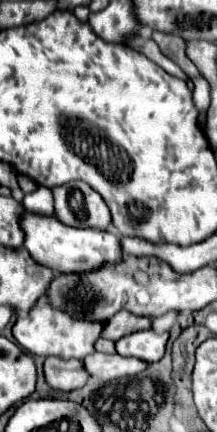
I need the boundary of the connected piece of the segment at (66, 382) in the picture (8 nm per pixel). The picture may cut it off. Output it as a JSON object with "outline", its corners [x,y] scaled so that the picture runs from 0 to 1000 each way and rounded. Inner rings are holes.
{"outline":[[[217,826],[198,845],[207,882],[253,905],[336,905],[401,887],[410,868],[392,863],[392,850],[364,831],[272,831],[272,826]]]}

